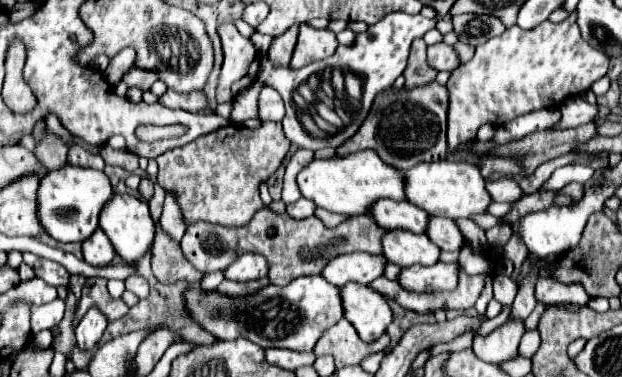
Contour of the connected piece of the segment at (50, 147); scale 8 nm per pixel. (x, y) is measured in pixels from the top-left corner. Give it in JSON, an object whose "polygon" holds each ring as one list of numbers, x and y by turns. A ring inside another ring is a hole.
{"polygon":[[40,118,32,130,36,144,36,158,38,162,42,162,42,166,46,168,60,168,66,164,66,154,68,154,68,146,60,136,54,134,46,134,46,120]]}

